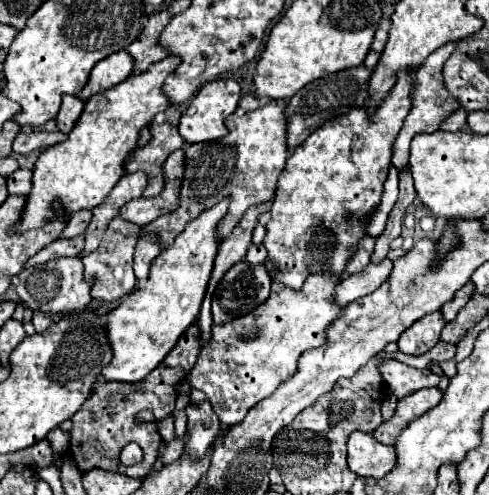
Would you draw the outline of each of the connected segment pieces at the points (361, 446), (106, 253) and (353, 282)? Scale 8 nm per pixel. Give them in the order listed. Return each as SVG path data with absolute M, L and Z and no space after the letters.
M355 431L347 441L347 463L359 477L383 479L397 465L397 451L381 445L369 433Z
M115 217L109 223L97 251L83 257L83 265L85 265L83 277L85 277L85 281L93 283L91 285L91 297L93 299L109 303L109 301L123 299L125 295L129 295L135 289L137 279L133 275L133 251L135 251L137 239L139 239L139 227L121 219L121 217Z
M383 259L379 265L369 263L361 273L339 279L335 287L335 305L345 307L349 301L355 301L359 297L373 293L389 277L391 267L393 263L389 259Z

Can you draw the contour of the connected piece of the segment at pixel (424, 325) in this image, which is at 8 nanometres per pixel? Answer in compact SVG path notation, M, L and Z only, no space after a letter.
M433 311L425 317L421 317L405 333L401 333L401 337L397 341L401 353L421 355L421 353L429 351L439 341L439 333L441 333L443 325L445 325L445 319L443 319L441 311Z

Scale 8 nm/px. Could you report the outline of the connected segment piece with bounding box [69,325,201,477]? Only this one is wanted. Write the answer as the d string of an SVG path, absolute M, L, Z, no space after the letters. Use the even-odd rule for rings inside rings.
M191 325L179 337L179 341L171 349L169 357L165 357L165 361L161 361L161 365L157 369L153 369L153 373L149 373L149 377L145 377L145 381L135 383L135 385L117 383L117 381L111 381L111 383L97 381L93 385L93 391L91 391L89 399L85 401L85 405L81 405L81 409L71 417L73 429L71 429L69 455L71 455L73 463L77 465L77 469L81 473L87 473L95 467L105 469L105 471L119 471L121 449L127 443L135 441L143 447L143 453L145 453L143 463L139 463L135 467L123 465L123 473L129 477L145 477L157 459L159 445L163 443L159 429L157 429L157 421L161 421L173 413L175 399L177 399L175 385L179 381L183 381L187 377L187 373L193 369L199 351L201 351L199 329L197 329L197 325ZM143 409L153 411L153 415L155 415L153 423L133 423L133 417Z

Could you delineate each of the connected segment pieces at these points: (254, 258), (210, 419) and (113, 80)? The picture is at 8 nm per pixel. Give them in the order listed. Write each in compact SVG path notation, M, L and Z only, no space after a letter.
M251 245L245 259L247 259L251 265L257 265L257 263L263 263L265 257L267 257L267 251L265 251L263 245Z
M193 389L191 391L191 401L185 409L187 413L187 441L183 447L183 455L191 455L193 459L201 459L207 451L209 445L213 445L213 437L221 431L219 417L209 405L209 399L205 393Z
M127 51L113 53L113 57L105 57L105 61L97 63L97 67L93 67L93 73L89 75L87 85L83 87L83 91L77 97L81 101L87 101L91 95L115 87L117 83L125 81L131 75L131 69L133 69L133 59L129 57Z

